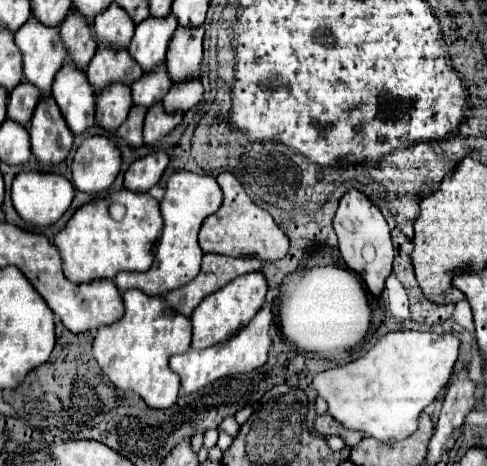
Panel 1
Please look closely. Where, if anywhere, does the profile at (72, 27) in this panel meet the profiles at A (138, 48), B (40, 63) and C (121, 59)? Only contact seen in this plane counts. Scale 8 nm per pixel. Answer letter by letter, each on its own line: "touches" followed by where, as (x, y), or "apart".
A: apart
B: touches (63, 43)
C: touches (92, 57)

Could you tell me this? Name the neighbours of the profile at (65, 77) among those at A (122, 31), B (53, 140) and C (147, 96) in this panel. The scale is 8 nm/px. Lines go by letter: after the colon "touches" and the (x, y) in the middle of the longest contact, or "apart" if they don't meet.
A: apart
B: touches (62, 115)
C: apart

